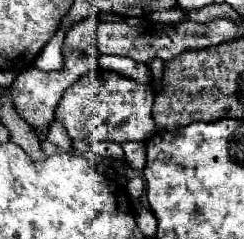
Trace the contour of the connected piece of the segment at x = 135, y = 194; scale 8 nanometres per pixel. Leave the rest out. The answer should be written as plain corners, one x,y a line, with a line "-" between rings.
136,176
136,178
128,180
126,190
128,190
128,194
130,194
134,200
136,200
136,198
140,198
140,196
142,196
142,192
144,192
144,180
142,180
140,176

